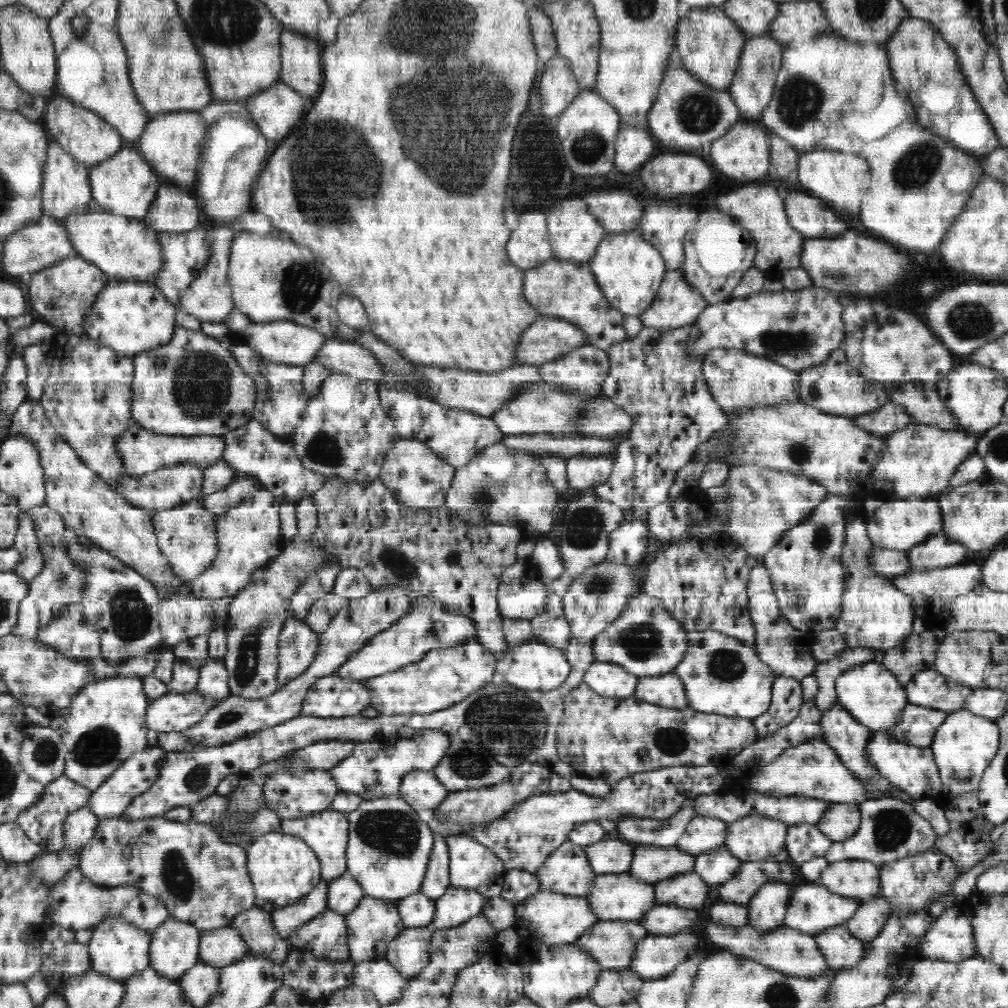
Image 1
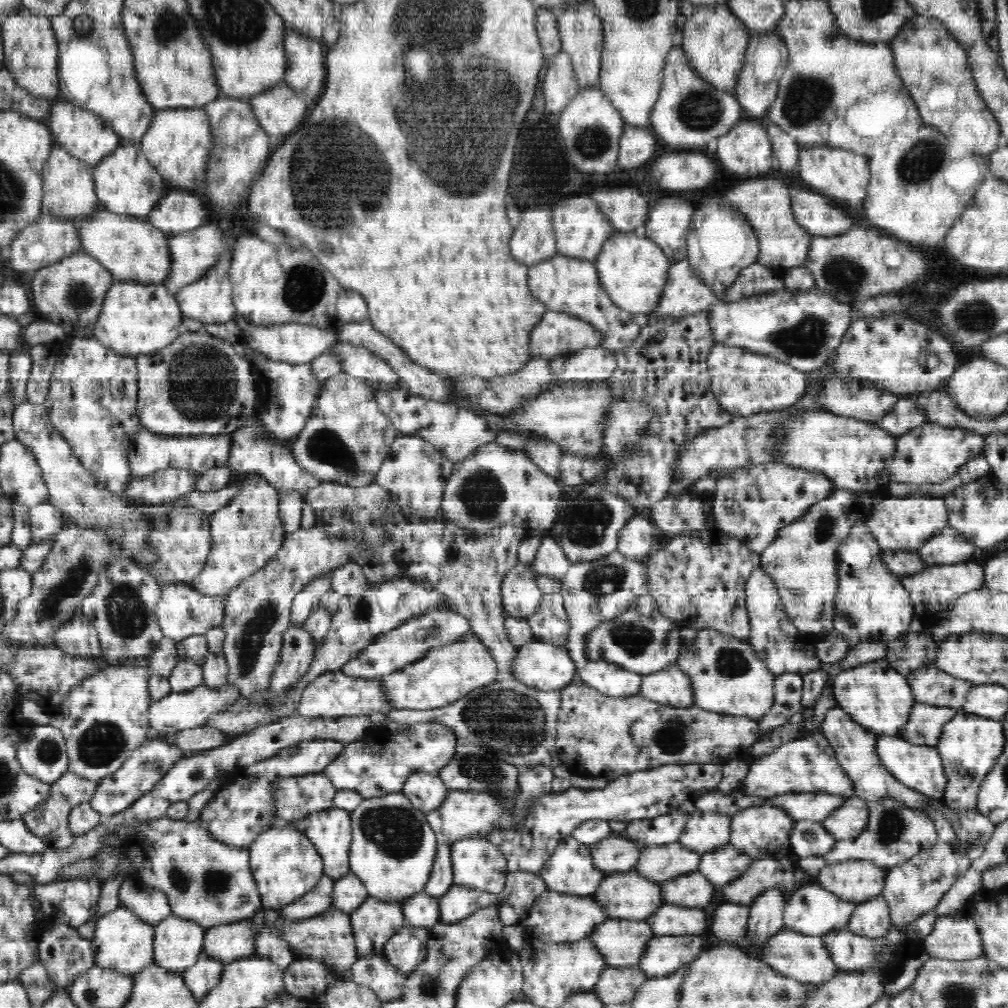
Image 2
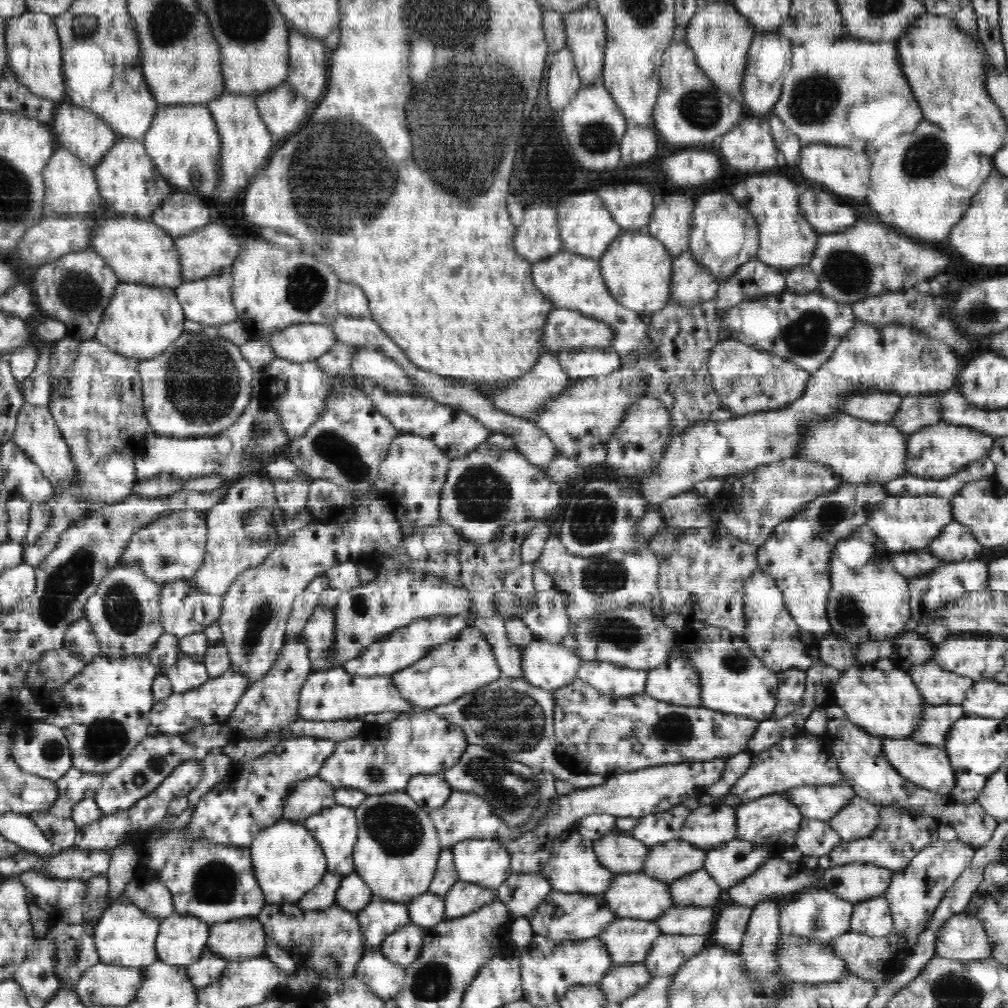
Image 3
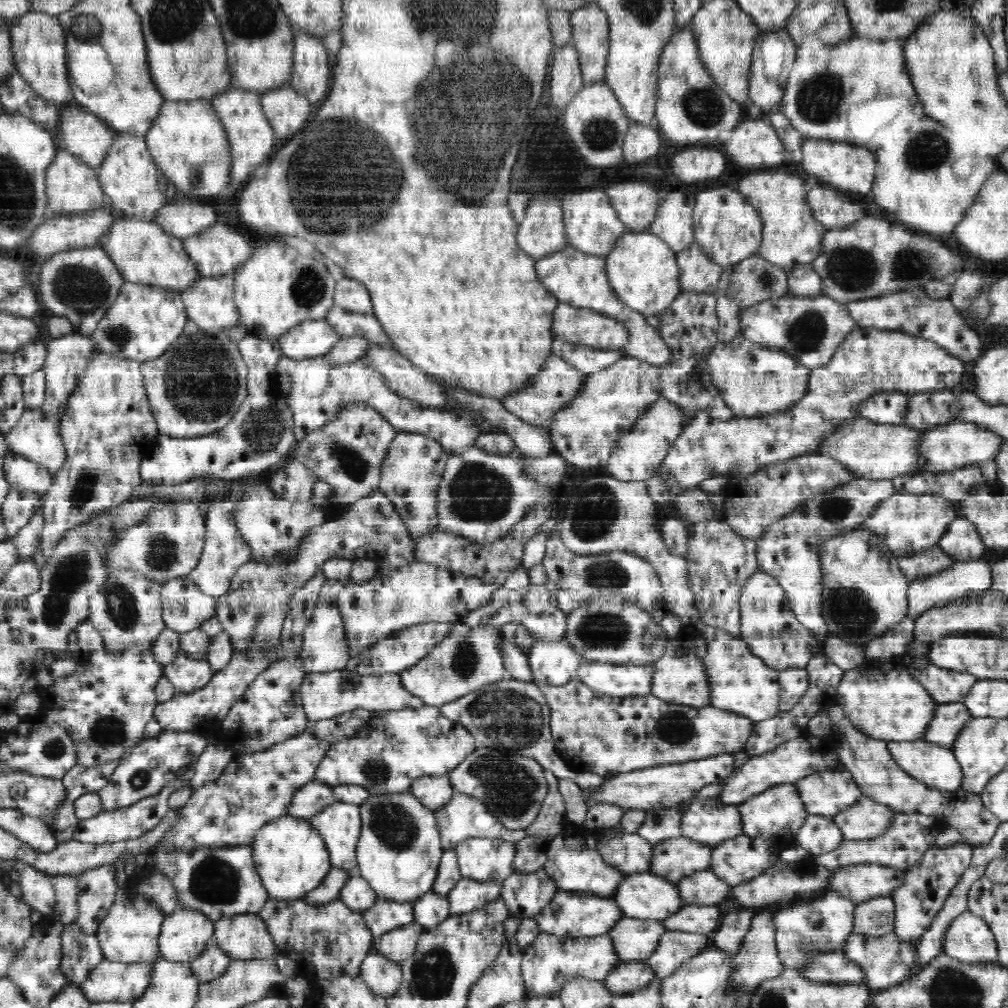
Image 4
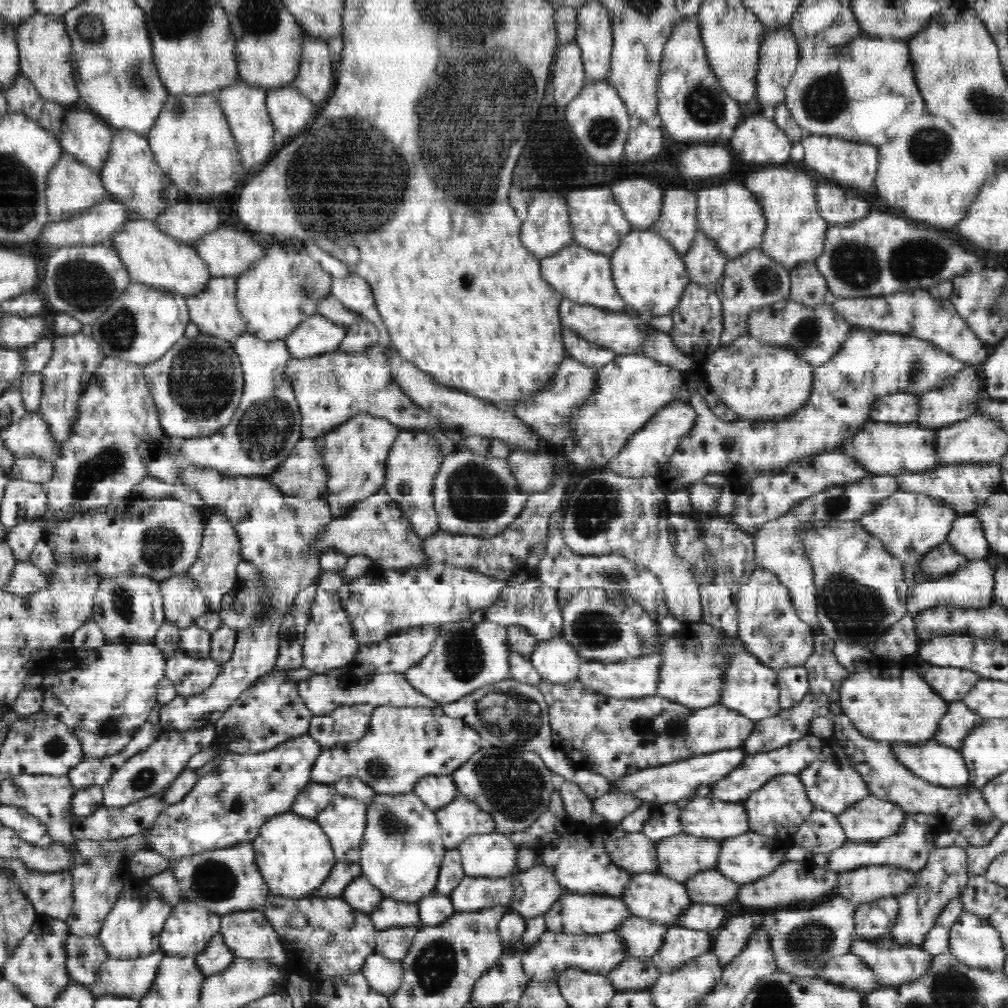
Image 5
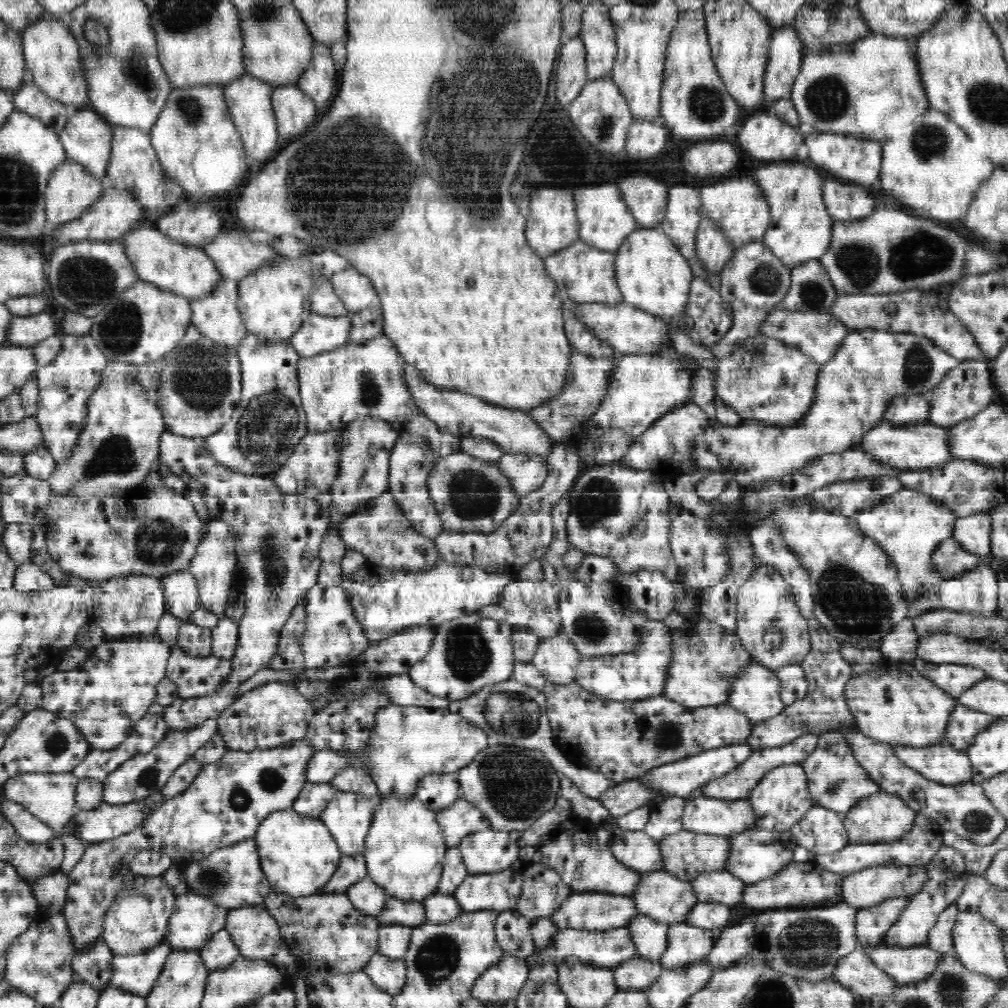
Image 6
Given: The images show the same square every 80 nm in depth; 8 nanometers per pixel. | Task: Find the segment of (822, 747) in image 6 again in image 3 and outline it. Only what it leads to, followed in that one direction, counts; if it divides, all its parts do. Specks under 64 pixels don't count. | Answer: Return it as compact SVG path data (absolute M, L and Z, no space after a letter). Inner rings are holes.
M844 778L844 784L824 786L804 784L788 789L787 801L798 809L804 819L827 821L857 795Z

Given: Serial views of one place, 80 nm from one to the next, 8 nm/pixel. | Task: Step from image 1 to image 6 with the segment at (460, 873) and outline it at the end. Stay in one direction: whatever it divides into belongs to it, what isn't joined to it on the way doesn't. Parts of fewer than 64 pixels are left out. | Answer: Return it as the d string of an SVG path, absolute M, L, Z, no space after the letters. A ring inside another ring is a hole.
M491 827L486 830L478 830L468 837L464 837L458 848L470 875L501 872L512 869L512 866L519 862L520 847L513 842L509 832L493 830Z

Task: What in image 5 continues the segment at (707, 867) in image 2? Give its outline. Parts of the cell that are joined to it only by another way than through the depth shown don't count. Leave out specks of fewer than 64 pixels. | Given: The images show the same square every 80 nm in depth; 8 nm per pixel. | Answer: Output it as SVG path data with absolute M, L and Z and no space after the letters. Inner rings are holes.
M745 832L738 836L723 839L715 870L738 885L754 884L768 877L784 860L786 846L781 839Z

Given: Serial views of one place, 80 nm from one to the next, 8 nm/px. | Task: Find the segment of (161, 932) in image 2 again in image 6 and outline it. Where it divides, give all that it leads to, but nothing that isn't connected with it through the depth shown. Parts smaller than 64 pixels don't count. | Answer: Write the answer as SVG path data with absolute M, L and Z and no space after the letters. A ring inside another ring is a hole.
M182 890L178 893L175 902L175 910L168 921L166 942L174 951L200 951L208 940L219 930L225 928L225 920L228 911L223 907L218 907L212 900L204 897L204 894L192 893Z

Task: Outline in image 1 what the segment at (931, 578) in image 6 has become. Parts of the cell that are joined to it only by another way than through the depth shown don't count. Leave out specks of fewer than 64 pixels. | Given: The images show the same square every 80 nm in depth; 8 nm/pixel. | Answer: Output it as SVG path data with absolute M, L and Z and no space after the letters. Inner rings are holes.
M910 497L906 500L884 501L870 519L865 519L870 541L881 549L907 551L942 533L941 510L936 498Z

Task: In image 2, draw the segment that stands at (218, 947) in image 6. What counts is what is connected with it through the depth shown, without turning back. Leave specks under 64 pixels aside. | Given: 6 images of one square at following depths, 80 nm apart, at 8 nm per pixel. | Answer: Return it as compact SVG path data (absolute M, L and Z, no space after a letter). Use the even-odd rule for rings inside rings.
M202 954L194 966L184 970L184 982L198 1002L220 982L224 965L222 961Z

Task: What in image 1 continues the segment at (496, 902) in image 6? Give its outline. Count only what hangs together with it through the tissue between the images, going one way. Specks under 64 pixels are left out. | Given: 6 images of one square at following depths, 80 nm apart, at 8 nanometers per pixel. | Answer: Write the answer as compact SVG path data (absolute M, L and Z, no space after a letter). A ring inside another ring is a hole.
M451 887L435 902L436 916L429 927L432 930L444 930L460 926L479 916L488 898L476 890Z

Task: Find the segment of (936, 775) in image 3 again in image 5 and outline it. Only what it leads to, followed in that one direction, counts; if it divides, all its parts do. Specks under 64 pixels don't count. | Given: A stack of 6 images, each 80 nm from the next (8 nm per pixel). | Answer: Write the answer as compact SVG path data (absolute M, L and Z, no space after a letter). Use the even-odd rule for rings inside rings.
M936 740L913 744L891 743L891 747L900 764L930 784L950 788L952 786L964 786L968 782L969 772L958 749L944 746Z

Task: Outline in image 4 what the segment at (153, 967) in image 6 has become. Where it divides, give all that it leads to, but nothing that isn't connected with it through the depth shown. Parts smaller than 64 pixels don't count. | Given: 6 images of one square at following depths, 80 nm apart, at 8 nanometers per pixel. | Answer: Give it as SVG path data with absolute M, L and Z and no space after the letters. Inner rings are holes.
M104 959L80 984L88 1002L134 1002L148 988L154 962L124 964Z

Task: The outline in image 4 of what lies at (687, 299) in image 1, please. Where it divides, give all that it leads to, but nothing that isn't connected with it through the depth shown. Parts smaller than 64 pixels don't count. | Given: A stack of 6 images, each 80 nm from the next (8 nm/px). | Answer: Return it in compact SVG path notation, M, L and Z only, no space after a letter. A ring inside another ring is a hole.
M695 240L686 250L677 253L676 262L681 292L716 292L723 269L703 253Z

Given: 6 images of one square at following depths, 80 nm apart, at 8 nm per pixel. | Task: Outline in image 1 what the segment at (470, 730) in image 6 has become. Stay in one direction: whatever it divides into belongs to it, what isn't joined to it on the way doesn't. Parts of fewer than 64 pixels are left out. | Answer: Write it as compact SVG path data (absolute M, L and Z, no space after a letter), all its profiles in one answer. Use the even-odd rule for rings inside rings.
M418 728L416 732L414 737L380 736L376 740L356 742L352 754L328 770L339 790L356 793L363 799L372 800L398 794L405 774L418 769L432 771L447 753L450 735L433 728Z

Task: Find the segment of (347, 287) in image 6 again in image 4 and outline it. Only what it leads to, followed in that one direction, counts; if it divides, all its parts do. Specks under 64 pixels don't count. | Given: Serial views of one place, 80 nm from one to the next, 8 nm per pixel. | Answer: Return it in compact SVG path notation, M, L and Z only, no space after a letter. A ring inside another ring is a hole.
M343 277L336 282L334 302L348 312L373 315L368 289L353 278Z

